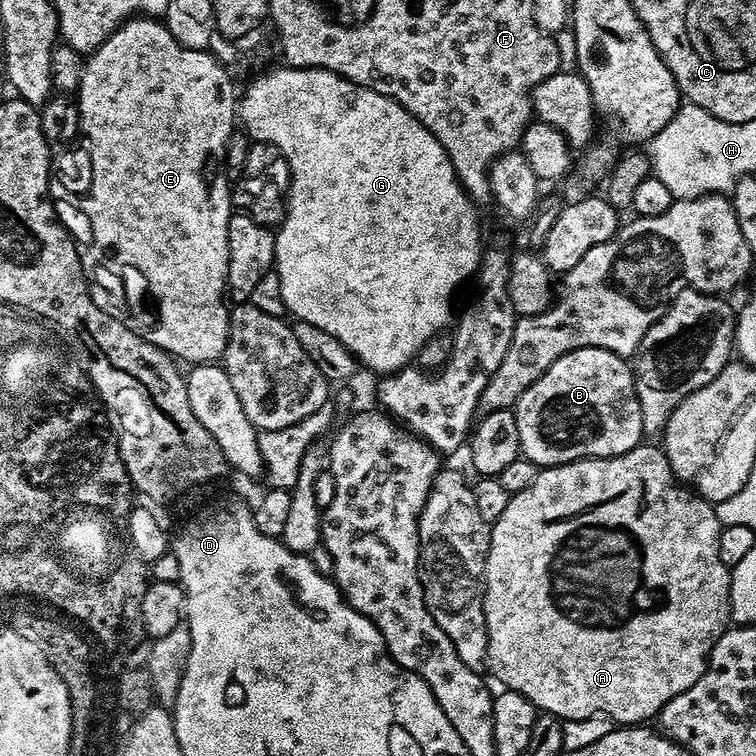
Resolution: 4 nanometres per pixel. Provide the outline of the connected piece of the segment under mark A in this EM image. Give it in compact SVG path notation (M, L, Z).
M641 442L621 456L575 460L569 464L556 464L553 468L541 467L538 478L534 478L534 482L530 482L530 486L526 486L526 490L513 492L509 495L506 502L506 510L502 513L502 518L498 518L495 524L491 525L490 550L484 563L484 613L486 614L486 634L488 635L487 671L489 673L492 672L493 678L507 691L522 694L522 698L529 700L541 713L556 716L562 722L569 722L568 720L588 720L591 716L609 716L610 719L616 720L612 722L620 726L640 726L645 722L651 721L648 720L651 716L652 719L659 717L664 704L670 702L670 698L690 690L690 686L694 686L694 682L698 682L698 678L702 678L702 674L708 669L708 656L712 652L714 642L718 642L718 638L730 627L730 621L732 620L732 607L730 606L730 582L732 581L732 574L730 569L722 562L722 558L718 558L718 538L720 537L722 526L716 517L715 507L705 500L703 496L697 496L695 492L681 484L672 472L670 462L664 457L663 447L656 445L655 448L652 444L655 443Z

